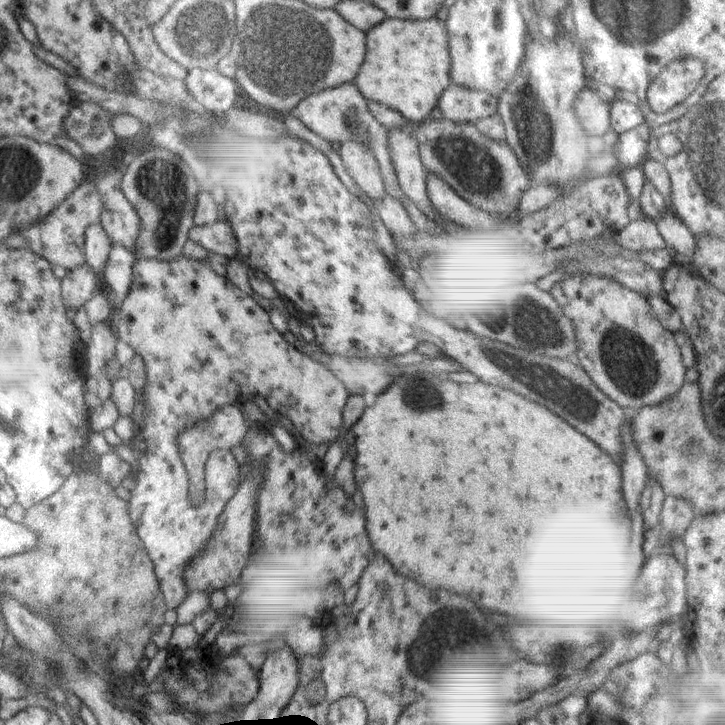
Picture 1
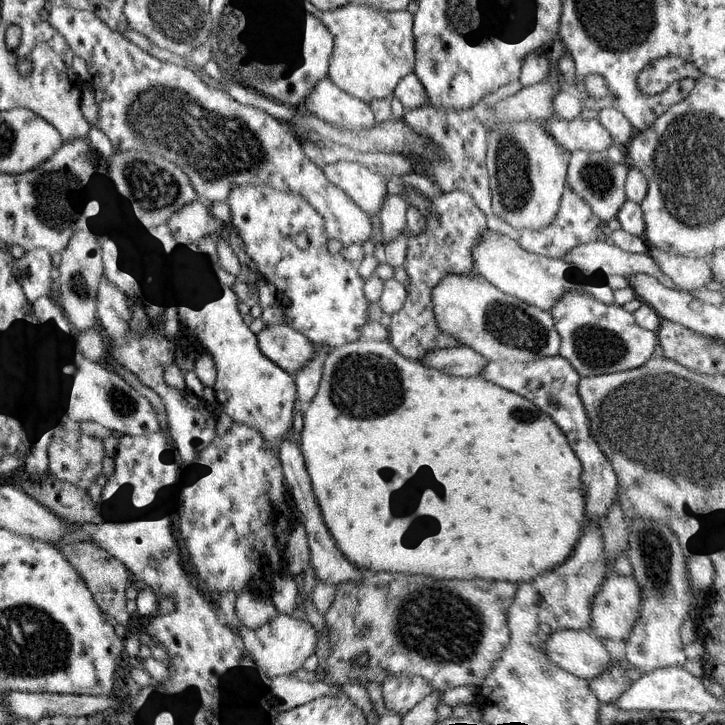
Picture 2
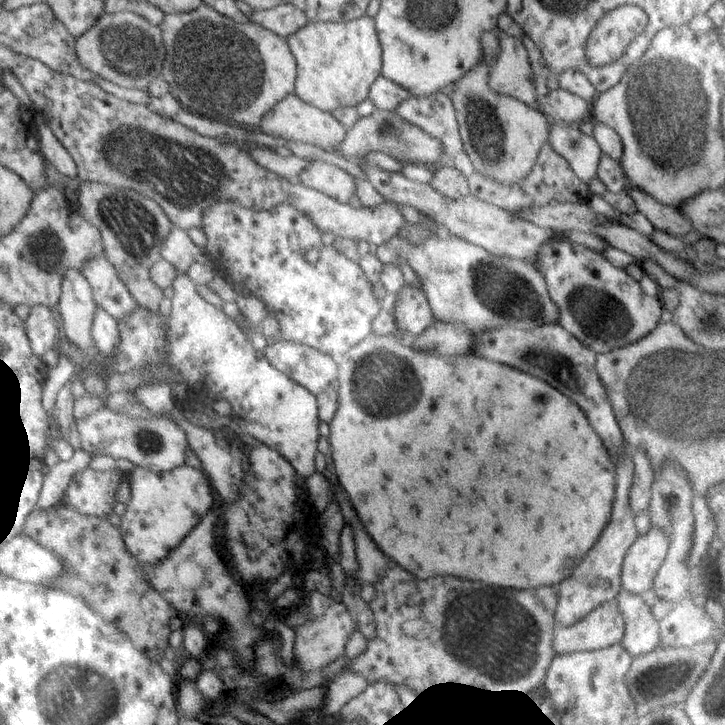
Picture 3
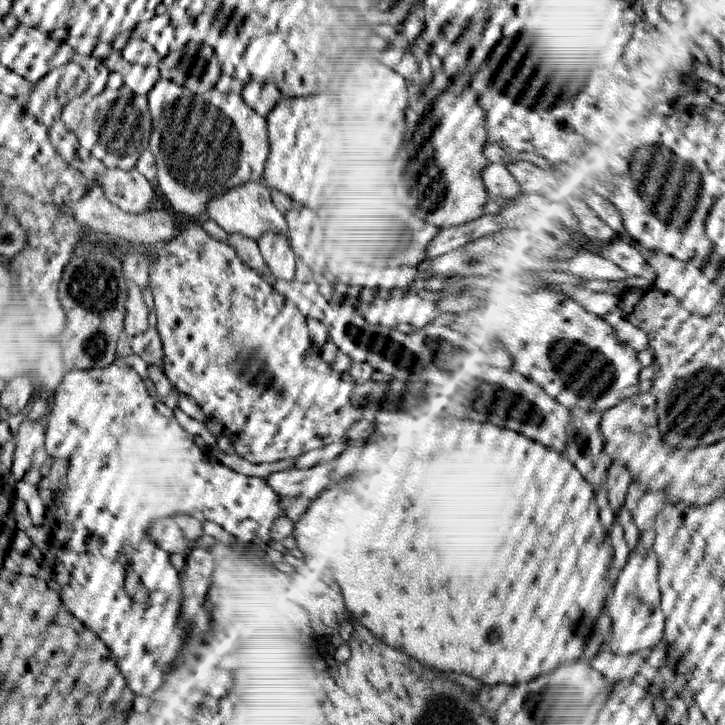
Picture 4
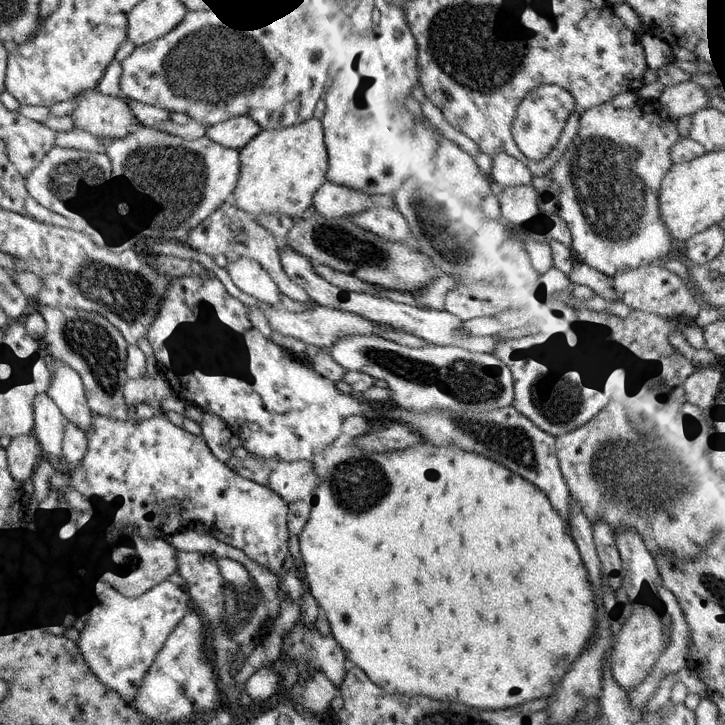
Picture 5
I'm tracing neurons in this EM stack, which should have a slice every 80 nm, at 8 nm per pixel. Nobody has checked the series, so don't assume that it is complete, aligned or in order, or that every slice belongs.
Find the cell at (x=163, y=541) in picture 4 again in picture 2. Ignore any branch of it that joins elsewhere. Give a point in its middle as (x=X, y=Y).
(x=88, y=392)

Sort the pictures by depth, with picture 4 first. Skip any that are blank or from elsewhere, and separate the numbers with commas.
4, 1, 5, 3, 2

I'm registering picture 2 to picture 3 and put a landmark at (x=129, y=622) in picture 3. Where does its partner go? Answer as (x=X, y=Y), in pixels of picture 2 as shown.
(x=89, y=581)

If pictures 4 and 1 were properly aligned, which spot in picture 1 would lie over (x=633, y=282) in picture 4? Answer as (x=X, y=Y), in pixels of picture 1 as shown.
(x=670, y=251)

